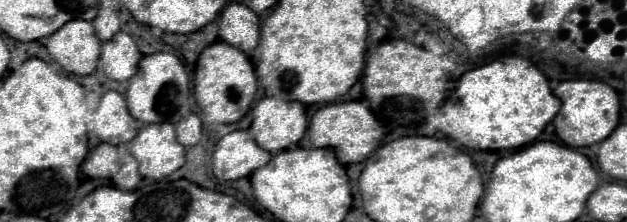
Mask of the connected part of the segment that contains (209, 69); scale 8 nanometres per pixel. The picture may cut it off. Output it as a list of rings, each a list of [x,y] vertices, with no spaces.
[[[214,42],[200,54],[198,70],[194,76],[194,92],[204,116],[208,116],[212,122],[238,122],[244,118],[258,92],[254,66],[242,50],[228,46],[228,42]]]

